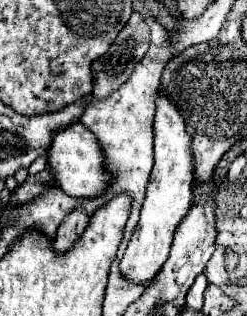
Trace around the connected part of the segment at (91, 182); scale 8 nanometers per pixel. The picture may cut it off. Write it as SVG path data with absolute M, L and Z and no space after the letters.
M79 121L59 129L53 135L51 147L47 147L45 155L47 155L47 169L53 173L57 187L71 197L97 197L105 191L105 187L111 181L111 175L105 171L103 155L99 143L95 141L95 135Z

